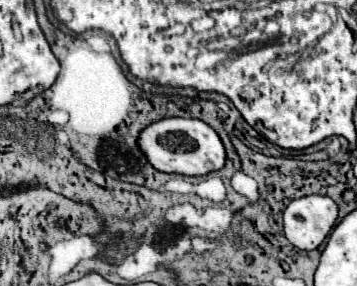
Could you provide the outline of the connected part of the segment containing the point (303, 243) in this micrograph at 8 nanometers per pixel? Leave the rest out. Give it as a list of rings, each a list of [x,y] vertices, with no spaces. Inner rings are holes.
[[[304,196],[292,200],[284,210],[286,238],[300,250],[316,250],[332,232],[338,204],[328,196]]]

